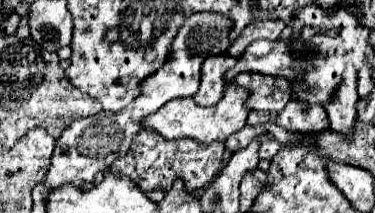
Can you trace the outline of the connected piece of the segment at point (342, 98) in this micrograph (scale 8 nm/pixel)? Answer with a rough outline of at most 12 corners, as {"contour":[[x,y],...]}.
{"contour":[[346,66],[328,112],[330,128],[350,136],[356,124],[358,70]]}

